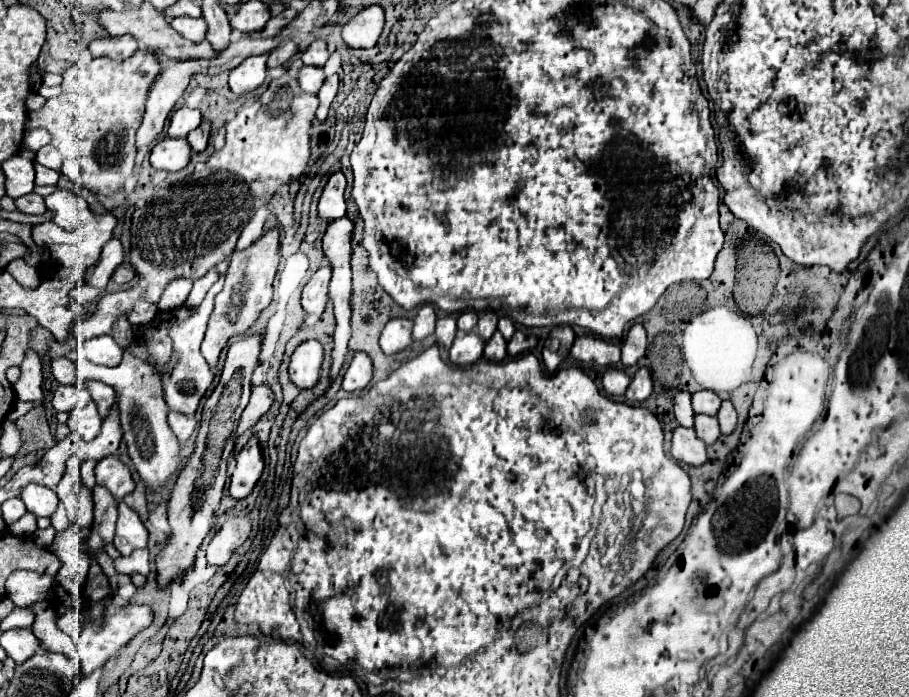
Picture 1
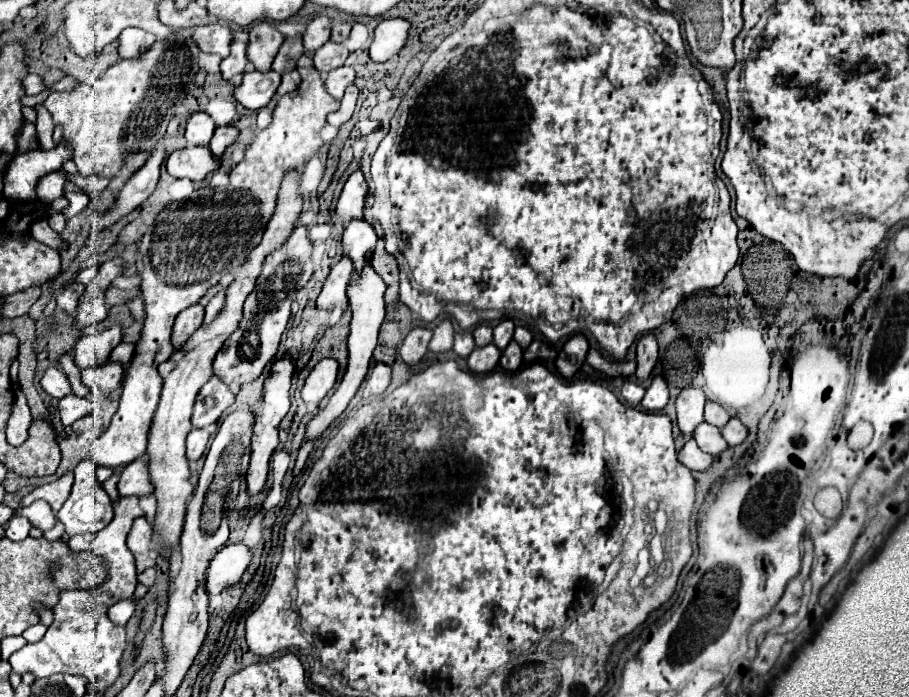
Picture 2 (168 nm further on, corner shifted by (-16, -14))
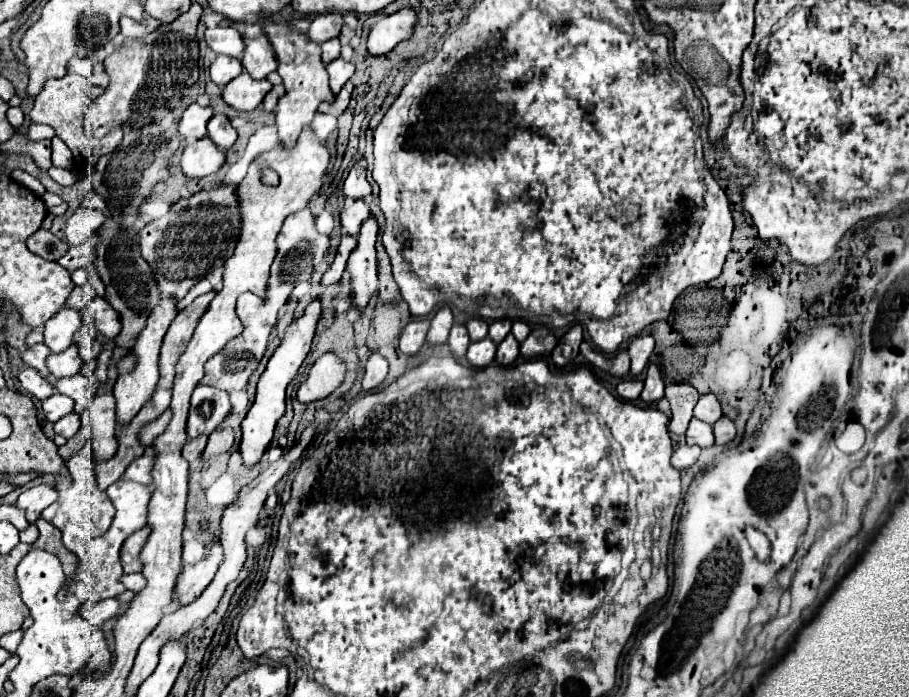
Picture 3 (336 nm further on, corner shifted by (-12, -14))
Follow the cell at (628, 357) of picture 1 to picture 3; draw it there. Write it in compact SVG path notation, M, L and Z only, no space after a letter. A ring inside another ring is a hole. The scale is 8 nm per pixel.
M636 336L630 346L628 346L628 354L632 358L632 368L630 374L638 376L646 366L648 366L648 358L654 350L654 338L652 336Z

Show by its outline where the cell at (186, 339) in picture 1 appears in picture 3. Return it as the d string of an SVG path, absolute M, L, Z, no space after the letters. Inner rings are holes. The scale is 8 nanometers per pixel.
M200 384L192 394L190 416L188 416L188 438L200 434L212 434L230 412L230 400L224 390Z

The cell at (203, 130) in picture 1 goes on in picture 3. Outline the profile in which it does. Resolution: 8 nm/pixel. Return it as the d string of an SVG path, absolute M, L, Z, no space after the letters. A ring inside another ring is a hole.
M214 114L214 116L210 118L210 122L208 122L208 136L210 136L210 140L212 140L222 152L226 152L230 146L234 146L236 138L238 138L236 130L232 128L230 120L228 120L224 114Z

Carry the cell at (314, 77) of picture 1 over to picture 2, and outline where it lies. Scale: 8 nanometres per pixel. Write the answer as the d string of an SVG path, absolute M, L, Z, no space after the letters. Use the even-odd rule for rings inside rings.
M342 66L342 68L336 68L332 72L326 74L326 90L330 96L334 96L336 100L342 100L344 96L344 90L346 86L350 86L354 82L354 68L348 68L348 66Z

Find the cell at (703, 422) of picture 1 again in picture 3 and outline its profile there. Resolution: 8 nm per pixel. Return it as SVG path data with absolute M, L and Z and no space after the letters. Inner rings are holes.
M692 418L688 430L686 430L686 444L692 446L700 446L700 448L708 448L708 446L714 446L714 432L712 432L712 426L698 420L698 418Z

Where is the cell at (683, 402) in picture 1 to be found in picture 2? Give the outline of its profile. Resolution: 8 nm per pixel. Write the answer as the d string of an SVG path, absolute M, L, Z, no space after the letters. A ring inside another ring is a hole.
M684 388L676 398L678 428L682 434L692 434L694 428L704 420L704 392L700 388Z

